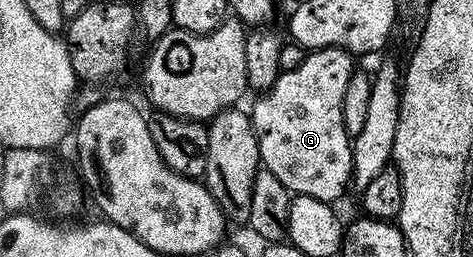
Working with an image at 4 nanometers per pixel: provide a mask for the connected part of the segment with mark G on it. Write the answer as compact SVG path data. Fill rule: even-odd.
M322 47L318 51L310 51L302 64L297 65L296 69L292 69L291 71L283 71L277 81L275 81L267 91L263 91L257 96L258 100L255 101L254 108L249 108L248 112L251 125L254 126L256 141L259 142L261 166L274 174L278 180L284 181L284 185L294 195L316 197L320 201L333 204L335 202L334 199L340 198L341 195L345 193L346 186L348 188L351 186L354 177L354 144L352 137L346 132L342 106L344 105L344 89L348 89L348 81L352 78L356 70L356 64L354 63L356 63L355 56L344 50L343 47Z

